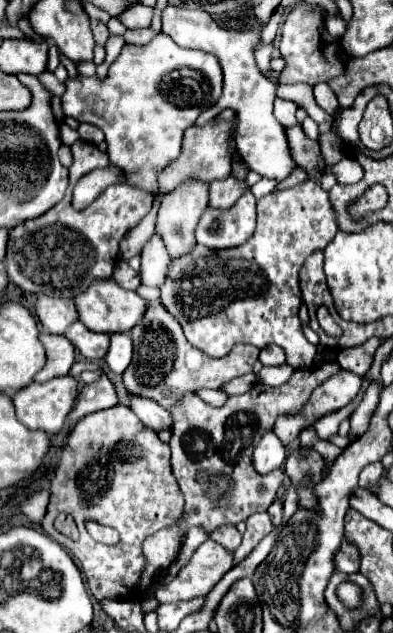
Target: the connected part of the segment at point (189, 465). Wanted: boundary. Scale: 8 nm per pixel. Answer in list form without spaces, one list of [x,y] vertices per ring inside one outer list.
[[[337,362],[311,366],[307,370],[295,370],[293,376],[281,386],[267,386],[257,382],[249,392],[231,396],[225,406],[215,408],[203,402],[197,394],[187,392],[169,412],[173,412],[171,428],[171,466],[177,478],[177,484],[185,496],[185,510],[177,524],[171,524],[165,530],[155,532],[143,542],[145,568],[137,584],[141,600],[155,594],[157,580],[165,568],[177,558],[185,532],[193,526],[213,532],[221,526],[235,526],[247,520],[255,512],[267,512],[275,500],[279,484],[285,480],[283,470],[273,470],[267,476],[261,476],[251,462],[251,454],[261,434],[271,430],[277,416],[289,416],[301,412],[305,400],[311,392],[321,386],[329,376],[335,376],[341,370]]]

